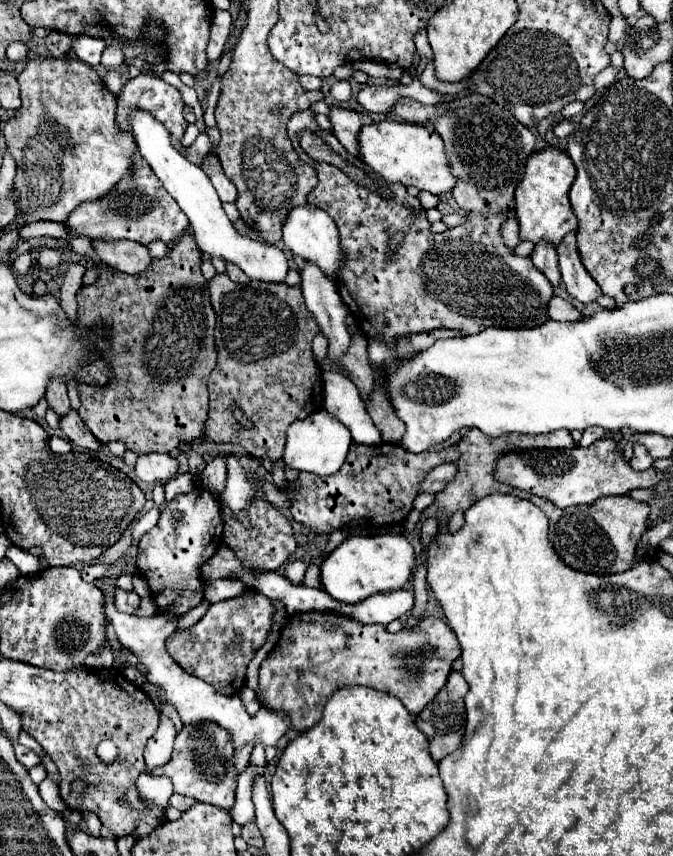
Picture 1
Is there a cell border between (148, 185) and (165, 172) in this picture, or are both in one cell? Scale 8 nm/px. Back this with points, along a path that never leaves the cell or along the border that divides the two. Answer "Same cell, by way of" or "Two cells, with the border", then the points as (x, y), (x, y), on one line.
Two cells, with the border (137, 151), (142, 155), (145, 163), (149, 164), (156, 178), (164, 186), (165, 191), (168, 191), (168, 194), (176, 200), (182, 210)

